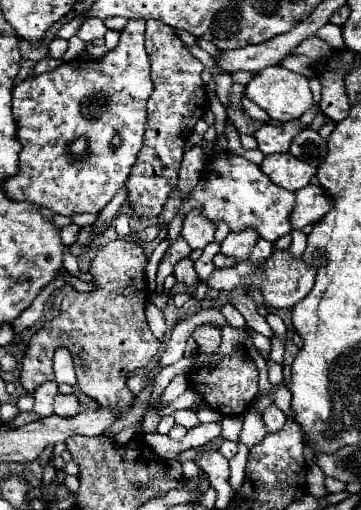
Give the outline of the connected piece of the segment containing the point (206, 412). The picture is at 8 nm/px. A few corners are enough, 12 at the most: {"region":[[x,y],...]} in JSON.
{"region":[[212,407],[198,411],[200,423],[220,423],[224,415]]}

